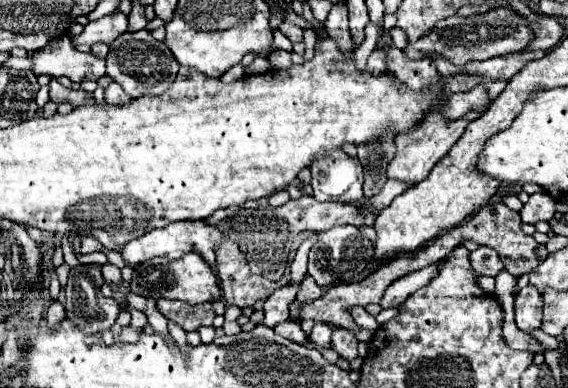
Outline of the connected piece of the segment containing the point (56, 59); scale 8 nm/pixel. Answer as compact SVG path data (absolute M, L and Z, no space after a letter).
M53 38L41 52L33 56L33 72L35 74L49 74L51 78L67 76L71 82L85 82L85 80L99 80L107 74L105 60L91 54L79 52L71 48L71 38Z

